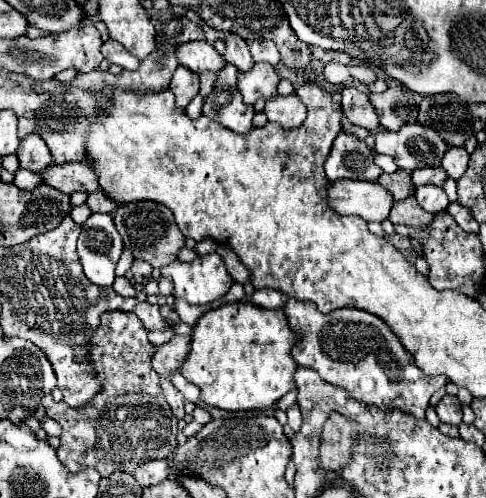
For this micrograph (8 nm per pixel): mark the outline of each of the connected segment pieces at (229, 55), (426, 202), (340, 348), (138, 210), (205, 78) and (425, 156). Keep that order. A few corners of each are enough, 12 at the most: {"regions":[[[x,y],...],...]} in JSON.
{"regions":[[[229,34],[225,60],[243,72],[253,68],[253,56],[243,38]],[[439,186],[415,190],[417,202],[427,212],[443,212],[449,204]],[[289,298],[295,362],[359,402],[423,418],[423,376],[371,312]],[[151,200],[117,206],[125,248],[153,268],[175,262],[185,238]],[[213,72],[199,74],[201,88],[199,94],[203,98],[209,96],[209,92],[215,86],[217,74]],[[431,128],[379,132],[375,148],[399,168],[439,166],[447,144]]]}

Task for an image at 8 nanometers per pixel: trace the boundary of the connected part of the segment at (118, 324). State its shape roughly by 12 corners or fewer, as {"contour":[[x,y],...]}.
{"contour":[[131,312],[91,338],[103,392],[77,410],[43,398],[71,474],[131,474],[179,432]]}

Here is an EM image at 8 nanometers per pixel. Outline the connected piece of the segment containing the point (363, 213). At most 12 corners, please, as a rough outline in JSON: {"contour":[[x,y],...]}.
{"contour":[[329,182],[339,214],[383,222],[393,206],[377,182]]}

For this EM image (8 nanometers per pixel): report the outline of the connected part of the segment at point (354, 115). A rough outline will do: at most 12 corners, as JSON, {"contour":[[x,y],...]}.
{"contour":[[343,88],[343,112],[351,124],[379,128],[369,94]]}

